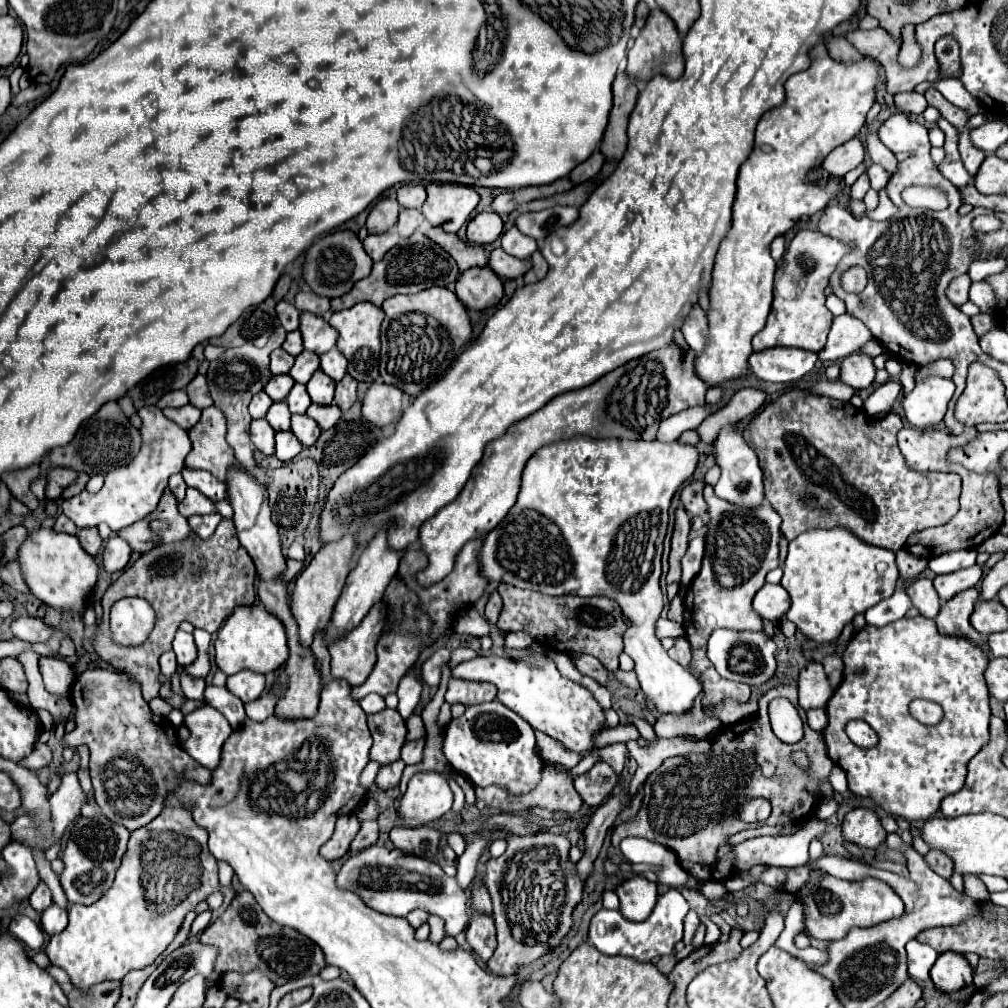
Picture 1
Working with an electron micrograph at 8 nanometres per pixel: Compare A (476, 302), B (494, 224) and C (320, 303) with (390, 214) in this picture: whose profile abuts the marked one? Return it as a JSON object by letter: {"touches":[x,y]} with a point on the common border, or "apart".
{"A":"apart","B":"apart","C":"apart"}

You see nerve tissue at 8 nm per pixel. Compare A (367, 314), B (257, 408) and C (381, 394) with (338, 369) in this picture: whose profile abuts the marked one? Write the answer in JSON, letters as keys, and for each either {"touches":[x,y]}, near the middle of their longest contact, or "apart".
{"A":{"touches":[344,356]},"B":"apart","C":"apart"}

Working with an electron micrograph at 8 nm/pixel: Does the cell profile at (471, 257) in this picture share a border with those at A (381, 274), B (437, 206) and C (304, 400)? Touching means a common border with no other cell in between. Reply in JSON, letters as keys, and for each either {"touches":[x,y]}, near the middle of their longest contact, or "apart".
{"A":{"touches":[442,248]},"B":{"touches":[442,228]},"C":"apart"}

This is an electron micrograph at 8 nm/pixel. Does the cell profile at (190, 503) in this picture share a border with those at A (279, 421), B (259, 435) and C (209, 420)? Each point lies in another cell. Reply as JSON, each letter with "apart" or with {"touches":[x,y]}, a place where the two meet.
{"A":"apart","B":"apart","C":"apart"}

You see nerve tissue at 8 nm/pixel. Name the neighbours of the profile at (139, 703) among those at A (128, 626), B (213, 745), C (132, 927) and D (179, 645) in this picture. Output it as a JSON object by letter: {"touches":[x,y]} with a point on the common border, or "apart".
{"A":"apart","B":{"touches":[194,758]},"C":{"touches":[149,822]},"D":"apart"}

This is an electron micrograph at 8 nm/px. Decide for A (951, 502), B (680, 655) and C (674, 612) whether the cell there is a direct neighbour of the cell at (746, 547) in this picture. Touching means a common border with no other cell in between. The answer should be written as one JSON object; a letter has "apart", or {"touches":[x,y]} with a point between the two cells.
{"A":{"touches":[777,513]},"B":{"touches":[690,650]},"C":{"touches":[683,606]}}

